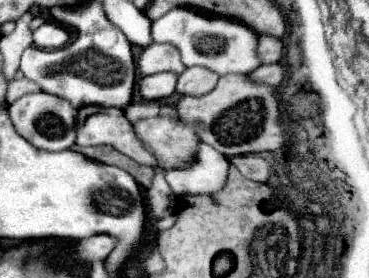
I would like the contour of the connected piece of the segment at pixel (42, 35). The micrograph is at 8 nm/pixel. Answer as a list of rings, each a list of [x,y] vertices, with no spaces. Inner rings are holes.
[[[42,24],[34,32],[34,44],[38,48],[62,48],[68,42],[68,32],[56,24]]]

